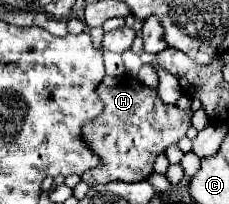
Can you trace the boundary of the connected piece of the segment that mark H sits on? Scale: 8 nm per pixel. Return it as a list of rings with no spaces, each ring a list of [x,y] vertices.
[[[107,75],[97,87],[97,95],[103,101],[103,113],[87,121],[81,129],[85,145],[99,157],[99,165],[81,175],[87,185],[109,183],[117,179],[127,183],[145,179],[153,171],[157,155],[185,137],[187,129],[191,127],[191,111],[165,105],[155,89],[141,85],[137,79],[127,79],[127,75]]]

